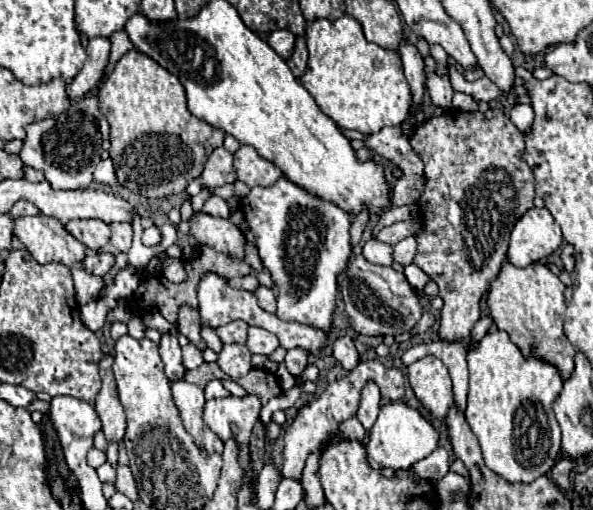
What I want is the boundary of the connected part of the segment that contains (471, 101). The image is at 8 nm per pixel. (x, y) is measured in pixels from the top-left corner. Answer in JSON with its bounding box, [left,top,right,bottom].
[454,93,478,111]

